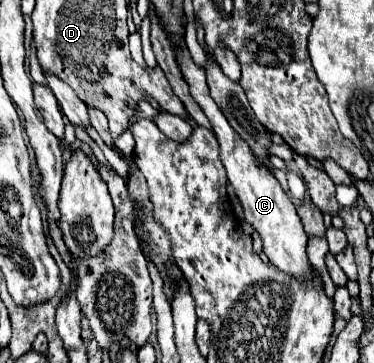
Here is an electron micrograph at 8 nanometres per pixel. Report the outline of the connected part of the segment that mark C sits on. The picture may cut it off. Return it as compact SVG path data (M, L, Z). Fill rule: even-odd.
M180 41L176 47L176 63L184 75L184 81L190 87L190 95L192 99L200 105L200 109L204 111L204 115L208 117L214 135L218 139L220 145L220 161L226 167L226 175L228 175L228 183L234 187L236 197L244 209L244 217L248 223L252 223L252 227L260 233L262 243L264 243L264 253L268 255L270 263L276 265L280 271L290 273L292 277L298 277L298 281L304 281L312 275L312 267L306 255L306 241L308 235L302 227L300 217L296 215L296 207L292 205L290 197L282 191L278 179L270 173L270 169L262 163L258 163L258 159L254 157L252 149L248 147L248 143L228 125L226 117L222 115L222 111L218 109L218 105L212 101L212 97L208 95L208 85L206 85L206 73L200 65L196 65L184 45L184 41Z

